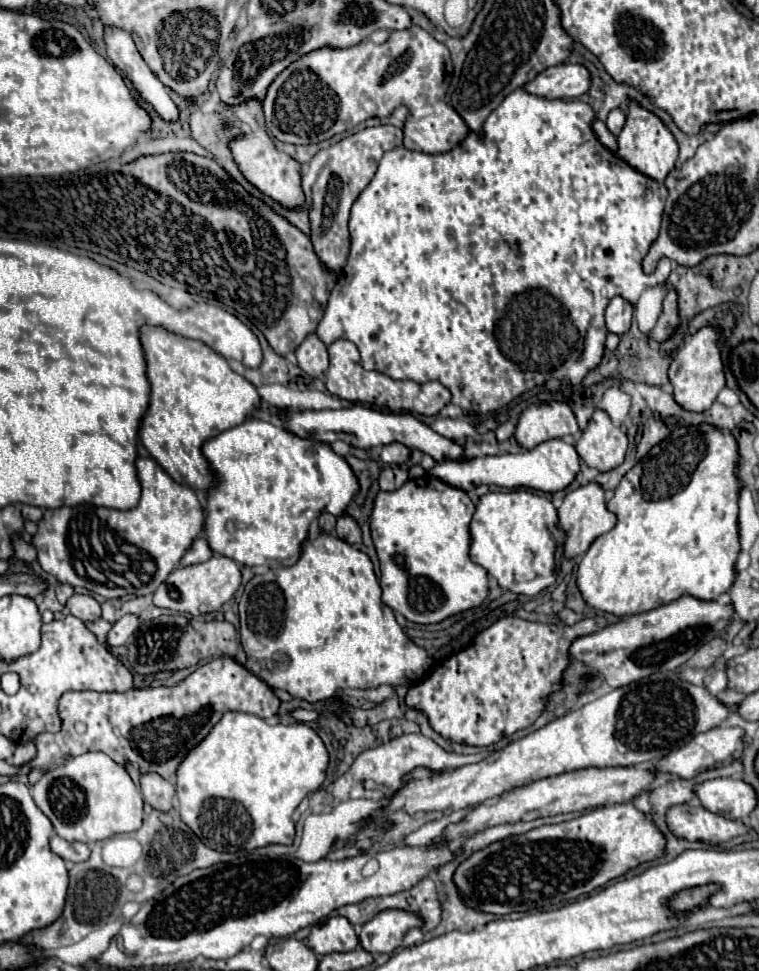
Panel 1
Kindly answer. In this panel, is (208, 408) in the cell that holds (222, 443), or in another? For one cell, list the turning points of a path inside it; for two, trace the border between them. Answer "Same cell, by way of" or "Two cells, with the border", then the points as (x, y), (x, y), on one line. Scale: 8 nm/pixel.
Two cells, with the border (210, 468), (202, 451), (204, 443), (209, 438), (214, 438), (217, 434), (221, 434), (223, 430), (228, 430), (244, 422)

